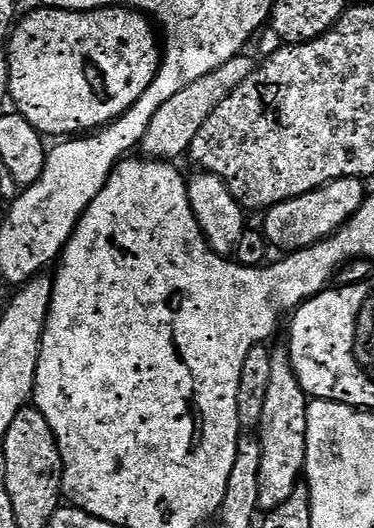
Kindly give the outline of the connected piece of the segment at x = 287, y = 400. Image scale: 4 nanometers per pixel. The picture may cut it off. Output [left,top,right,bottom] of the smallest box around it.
[257,348,309,511]

